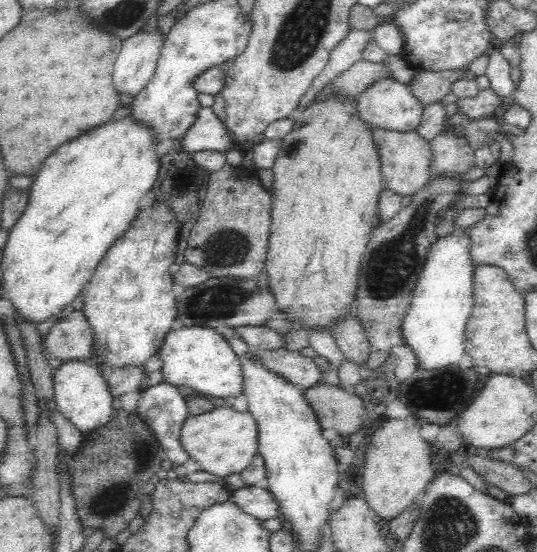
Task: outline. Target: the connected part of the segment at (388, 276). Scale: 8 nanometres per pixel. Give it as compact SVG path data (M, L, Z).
M466 177L430 180L412 194L411 203L399 214L374 227L364 252L356 292L355 315L366 332L371 349L369 360L360 367L363 372L379 368L391 348L404 345L400 327L404 314L409 311L413 289L423 270L427 252L440 238L432 221L457 198L453 191L459 189L460 178Z

